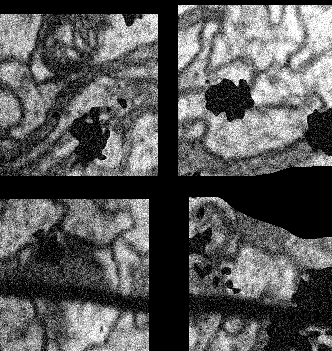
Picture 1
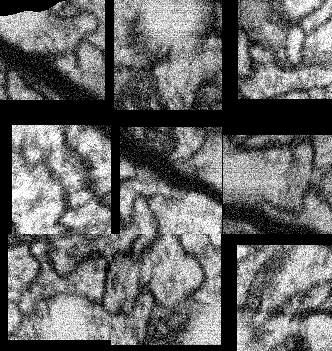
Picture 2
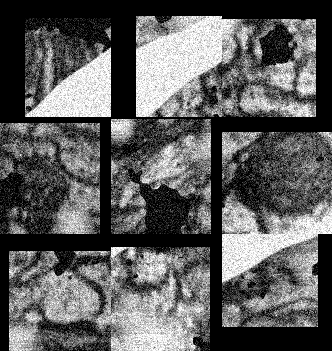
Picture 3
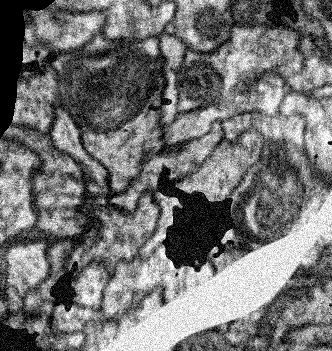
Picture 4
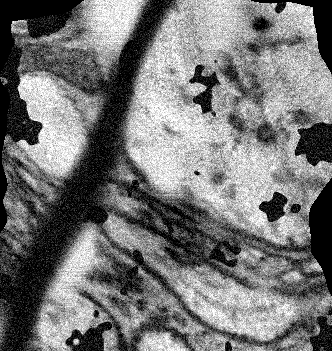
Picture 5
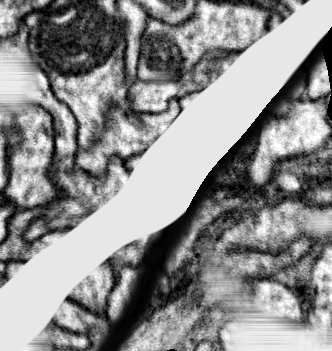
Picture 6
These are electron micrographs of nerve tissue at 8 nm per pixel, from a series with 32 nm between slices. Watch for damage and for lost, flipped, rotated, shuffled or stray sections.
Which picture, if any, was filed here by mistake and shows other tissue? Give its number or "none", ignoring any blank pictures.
5

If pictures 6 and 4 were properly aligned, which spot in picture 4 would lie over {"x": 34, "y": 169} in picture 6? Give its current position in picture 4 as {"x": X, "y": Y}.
{"x": 66, "y": 207}

